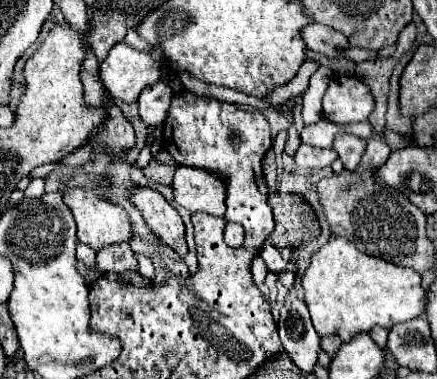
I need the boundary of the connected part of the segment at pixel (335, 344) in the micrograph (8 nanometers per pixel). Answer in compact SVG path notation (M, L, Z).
M331 335L331 337L323 337L323 339L321 339L321 349L323 349L323 351L327 351L327 353L333 357L333 355L339 351L341 343L343 343L343 341L341 341L337 335Z

